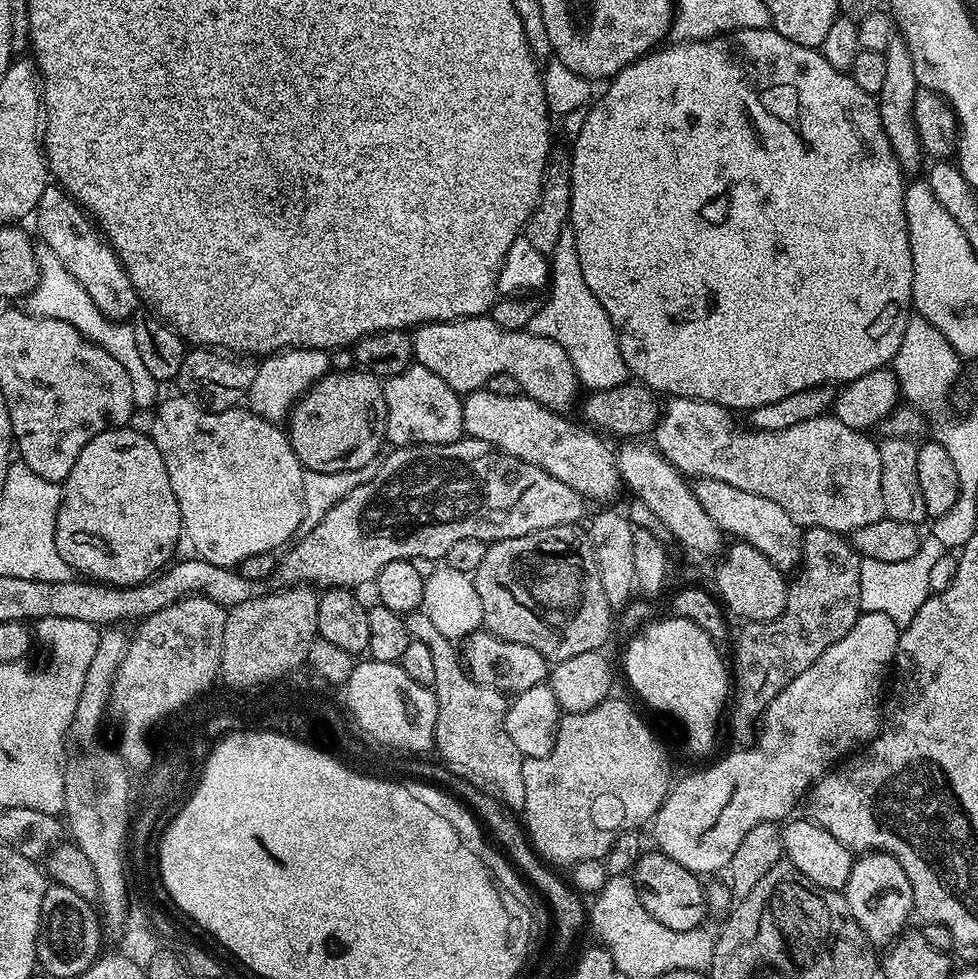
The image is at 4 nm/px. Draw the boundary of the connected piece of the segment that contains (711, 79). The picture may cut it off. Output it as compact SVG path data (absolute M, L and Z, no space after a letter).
M767 27L767 28L741 28L741 29L739 29L739 30L737 30L737 31L734 31L734 32L729 32L729 33L727 33L727 34L721 34L721 35L719 35L719 36L713 36L713 37L711 37L711 38L709 38L709 39L706 39L706 40L689 40L689 41L687 41L687 42L672 42L672 43L669 43L669 45L670 45L670 46L669 46L669 48L664 48L664 47L665 47L665 46L660 46L660 47L657 47L657 48L656 48L656 49L655 49L655 50L653 50L653 51L651 51L651 52L649 52L649 53L648 53L648 55L647 55L647 56L642 56L642 57L640 57L640 59L638 59L638 60L636 60L636 61L635 61L635 62L633 62L633 63L632 63L632 64L627 64L627 65L626 65L626 66L625 66L625 68L624 68L624 69L623 69L623 70L622 70L622 71L621 71L621 72L619 72L619 73L618 73L618 75L616 75L616 76L614 76L614 77L611 77L611 79L609 79L609 80L608 80L608 81L607 81L607 84L606 84L606 87L608 87L608 89L606 89L606 90L605 90L605 92L604 92L604 93L602 93L602 94L601 94L601 96L600 96L600 101L598 101L598 102L597 102L597 104L596 104L596 105L594 105L594 106L593 106L593 105L591 105L591 107L589 107L589 108L588 108L588 117L587 117L587 118L586 118L586 122L585 122L585 123L584 123L584 125L583 125L583 126L582 126L582 130L581 130L581 131L580 131L580 132L578 132L578 133L575 133L575 136L574 136L574 139L576 139L576 145L574 145L574 146L573 146L573 148L570 148L570 155L571 155L571 158L572 158L572 211L571 211L571 213L570 213L570 227L571 227L571 230L572 230L572 233L573 233L573 234L574 234L574 238L575 238L575 239L576 239L576 249L577 249L577 250L578 250L578 262L579 262L579 263L580 263L580 265L581 265L581 266L582 266L582 278L586 278L586 286L590 286L590 290L591 290L591 291L592 291L592 293L593 293L593 294L594 294L594 298L598 298L598 299L599 299L599 300L600 300L600 305L602 305L602 307L603 307L603 308L604 308L604 309L605 309L605 310L606 310L606 314L607 314L607 315L608 315L608 317L609 317L609 318L610 318L610 322L611 322L611 323L612 323L612 325L613 325L613 326L614 326L614 330L615 330L615 331L616 331L616 337L617 337L617 338L618 338L618 342L619 342L619 343L620 343L620 353L621 353L621 354L622 354L622 358L623 358L623 359L624 359L624 361L625 361L625 362L626 362L626 366L627 366L627 367L628 367L628 371L629 371L629 373L631 373L631 375L632 375L632 376L633 376L633 377L635 377L635 379L636 379L636 380L637 380L637 381L639 381L639 383L641 383L641 384L643 384L643 385L645 385L645 386L647 386L647 387L649 387L649 388L651 388L651 389L652 389L652 391L653 391L653 392L655 392L655 393L657 393L657 394L663 394L663 392L669 392L669 393L668 393L668 394L667 394L667 395L668 395L668 396L669 396L669 397L672 397L672 398L675 398L675 397L677 397L677 396L691 396L691 397L692 397L692 399L694 399L694 400L709 400L709 401L710 401L710 402L711 402L711 404L720 404L720 405L721 405L721 406L723 406L723 407L724 407L724 408L726 408L726 409L729 409L729 410L737 410L737 409L736 409L736 408L744 408L744 410L751 410L751 409L754 409L754 408L758 408L758 407L762 407L762 405L763 405L763 404L768 404L768 403L774 403L774 402L778 402L778 400L779 400L779 399L782 399L782 398L786 398L786 396L787 396L787 395L790 395L790 394L795 394L795 393L797 393L797 392L799 392L799 391L804 391L804 390L810 390L810 389L811 389L811 388L817 388L817 387L819 387L819 386L820 386L820 385L831 385L831 386L836 386L836 385L839 385L839 384L840 384L840 383L841 383L841 382L847 382L847 381L849 381L849 380L857 380L857 379L858 379L858 378L862 378L862 376L863 376L863 375L864 375L864 374L870 374L870 373L871 373L871 372L873 372L873 371L874 371L874 370L878 370L878 369L879 369L879 368L882 368L882 367L885 367L885 366L888 366L888 365L891 365L891 364L892 364L892 363L893 363L893 361L895 361L895 359L896 359L896 355L897 355L897 354L898 354L898 346L902 346L902 334L906 334L906 326L907 326L907 325L908 325L908 317L909 317L909 315L910 315L910 313L911 313L911 312L912 312L912 311L913 311L913 308L914 308L914 305L913 305L913 302L912 302L912 255L911 255L911 254L910 254L910 238L909 238L909 237L908 237L908 227L907 227L907 226L906 226L906 214L905 214L905 213L904 213L904 189L905 189L905 187L906 187L906 179L905 179L905 180L904 180L904 176L905 176L905 173L904 173L904 172L903 172L903 171L902 171L902 169L901 169L901 167L900 167L900 163L899 163L899 162L898 162L898 158L897 158L897 157L896 157L896 155L895 155L895 154L894 154L894 150L893 150L893 149L892 149L892 147L891 147L891 146L890 146L890 138L886 138L886 130L882 130L882 118L881 118L881 117L880 117L880 105L879 105L879 103L877 103L877 101L876 101L876 100L875 100L875 99L874 99L874 98L873 98L873 97L872 97L872 96L871 96L871 95L870 95L870 94L866 94L866 90L858 90L858 86L857 86L857 85L856 85L856 84L855 84L855 82L853 82L853 80L852 80L852 78L851 78L851 75L849 75L849 73L848 73L848 72L847 72L847 71L840 71L840 70L838 70L838 69L834 69L834 68L833 68L833 66L830 66L830 64L829 64L829 63L828 63L828 61L827 61L827 60L826 60L826 58L824 58L824 57L823 57L823 54L822 54L822 52L821 52L821 51L820 51L820 50L817 50L817 49L814 49L814 48L807 48L807 47L806 47L806 46L798 46L798 45L797 45L797 44L795 44L795 43L794 43L794 42L790 42L790 41L789 41L789 40L787 40L787 38L786 38L786 37L785 37L785 36L783 36L783 35L782 35L782 34L778 34L778 33L777 33L777 32L776 32L776 31L775 31L775 30L773 30L773 29L772 29L772 28L771 28L771 27Z

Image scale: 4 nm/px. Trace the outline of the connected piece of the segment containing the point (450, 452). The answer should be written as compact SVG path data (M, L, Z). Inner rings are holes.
M461 438L452 444L415 444L389 453L380 460L378 474L374 474L370 482L362 482L362 486L350 490L350 494L342 497L328 511L326 518L314 526L314 530L303 533L283 553L285 556L276 568L281 585L320 584L324 588L356 590L359 584L371 585L382 566L395 560L416 562L419 556L424 560L447 557L450 546L462 542L462 538L491 542L583 521L586 501L573 488L566 486L566 482L558 482L558 478L546 470L530 466L530 462L522 462L481 440Z

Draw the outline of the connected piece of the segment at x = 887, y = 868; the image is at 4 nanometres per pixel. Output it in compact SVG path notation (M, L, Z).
M865 852L852 861L850 878L843 889L850 914L862 926L866 938L873 946L887 946L909 927L908 919L913 919L912 887L906 870L885 852Z

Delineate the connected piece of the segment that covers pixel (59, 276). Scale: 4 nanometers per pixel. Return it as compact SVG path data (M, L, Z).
M43 242L37 243L35 252L37 266L40 267L40 276L32 292L26 296L27 311L31 312L33 316L54 318L74 326L74 330L83 334L90 343L106 350L106 354L118 358L118 362L122 362L122 366L126 370L126 374L130 374L130 386L134 390L136 408L142 410L142 408L149 407L148 409L151 409L158 400L158 395L156 396L158 383L150 376L145 363L142 362L141 355L138 354L133 325L128 322L111 320L106 314L102 314L102 310L98 310L98 306L94 306L90 294L86 294L86 290L82 290L82 286L78 286L74 274L70 274L70 270L66 270L66 266L62 266L62 262L58 262L58 254L54 254L54 250L50 250L50 246L46 246Z

